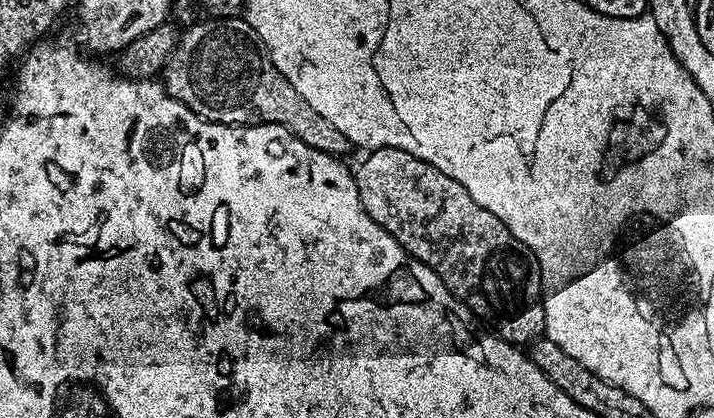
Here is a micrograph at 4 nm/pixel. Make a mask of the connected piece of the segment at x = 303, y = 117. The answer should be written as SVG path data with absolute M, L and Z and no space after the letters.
M221 16L204 18L201 21L201 24L193 23L179 33L176 48L169 54L162 69L164 89L174 99L185 104L195 116L212 120L215 124L277 124L290 130L290 134L302 138L306 146L314 146L314 150L322 150L337 158L343 157L344 151L349 151L347 138L331 122L326 122L326 118L322 118L322 114L318 114L318 110L314 110L310 102L306 102L302 94L298 94L294 86L290 86L278 66L274 66L247 19L240 16Z

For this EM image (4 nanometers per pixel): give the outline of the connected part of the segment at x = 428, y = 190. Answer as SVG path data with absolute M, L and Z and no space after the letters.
M373 148L365 156L368 157L360 165L355 165L354 175L358 186L358 198L362 198L362 206L366 210L366 214L370 214L370 218L374 218L374 222L378 222L378 226L382 226L382 230L389 232L415 260L430 266L430 270L434 270L434 274L438 274L438 278L442 278L446 287L476 315L477 320L487 325L496 335L501 336L509 344L517 346L528 346L533 340L541 339L544 336L544 306L540 286L540 267L533 258L531 250L522 242L518 242L518 238L514 238L514 234L510 234L510 230L506 230L506 226L498 218L494 218L494 214L490 214L490 210L478 206L478 202L474 202L474 198L470 198L470 194L466 194L464 187L458 182L454 182L454 178L446 178L446 174L442 174L434 166L414 158L414 154L397 148Z

